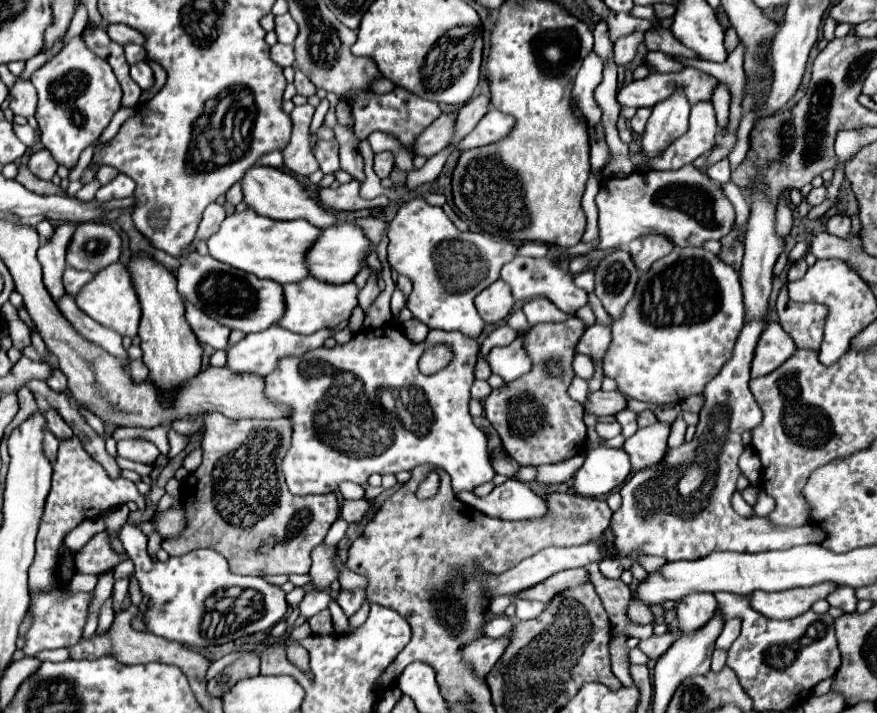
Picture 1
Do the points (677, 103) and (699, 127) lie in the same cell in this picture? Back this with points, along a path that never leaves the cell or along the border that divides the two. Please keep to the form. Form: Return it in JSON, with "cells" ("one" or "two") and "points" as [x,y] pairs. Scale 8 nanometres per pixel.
{"cells":"two","points":[[647,159],[661,154],[669,145],[672,145],[672,142],[675,142],[688,131],[691,105]]}

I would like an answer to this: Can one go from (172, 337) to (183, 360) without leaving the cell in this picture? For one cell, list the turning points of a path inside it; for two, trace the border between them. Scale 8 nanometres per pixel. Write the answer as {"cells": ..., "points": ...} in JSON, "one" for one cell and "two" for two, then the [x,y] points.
{"cells":"one","points":[[173,349]]}

